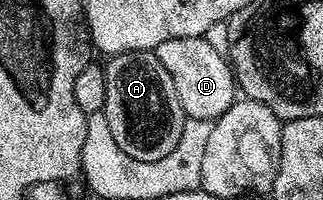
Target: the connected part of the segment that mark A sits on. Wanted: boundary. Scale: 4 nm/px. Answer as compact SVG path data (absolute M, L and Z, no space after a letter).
M156 51L118 52L106 60L109 61L104 61L103 67L107 96L103 111L115 146L135 158L135 162L159 162L159 158L167 158L175 150L179 134L183 134L187 117Z

